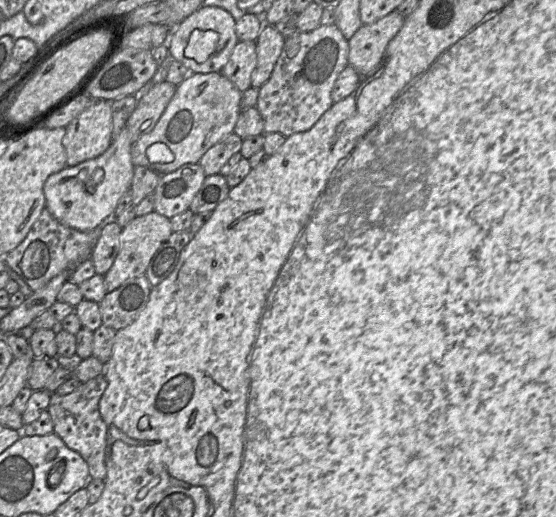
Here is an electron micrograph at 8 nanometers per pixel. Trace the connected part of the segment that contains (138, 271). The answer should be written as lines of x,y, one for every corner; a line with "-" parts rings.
156,211
142,216
136,216
122,229
119,253
113,265
105,274
107,292
120,287
128,279
145,274
152,257
172,233
170,219

